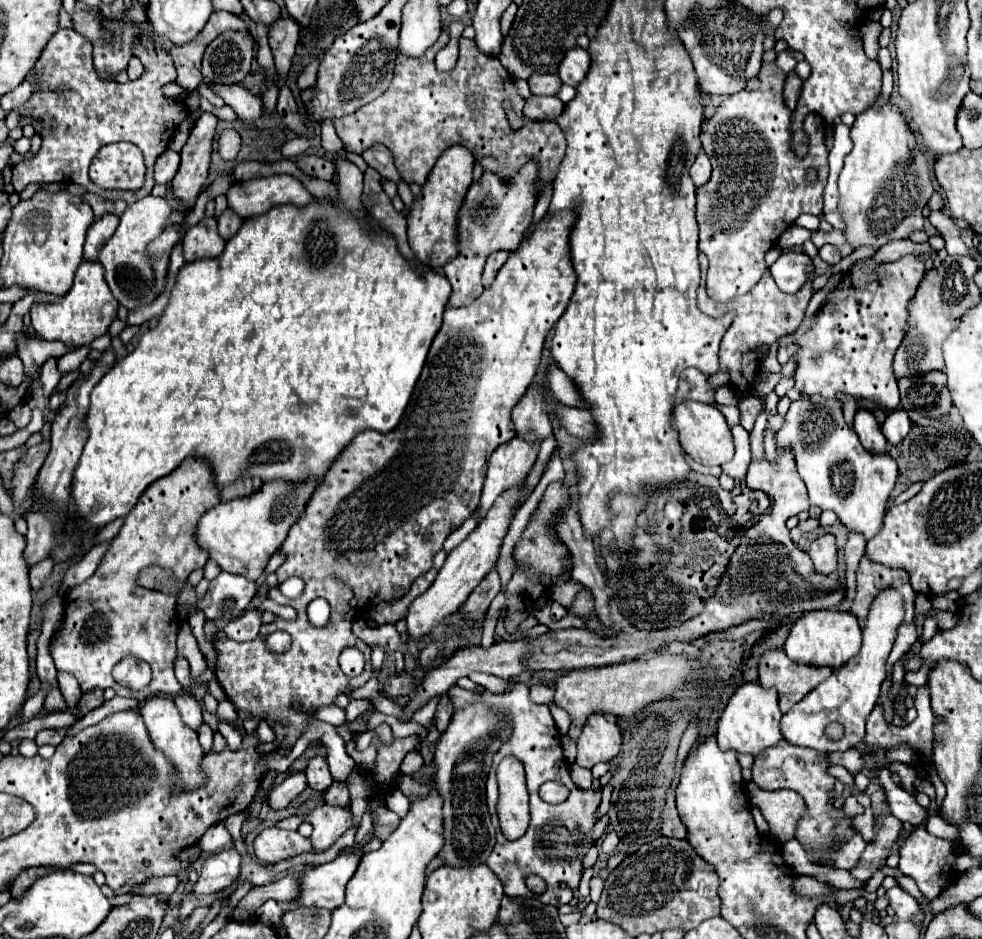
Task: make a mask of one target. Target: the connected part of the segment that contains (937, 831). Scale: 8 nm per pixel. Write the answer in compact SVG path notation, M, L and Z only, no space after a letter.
M940 816L930 817L926 824L927 831L942 839L951 839L953 842L960 839L959 830L956 826L949 824Z

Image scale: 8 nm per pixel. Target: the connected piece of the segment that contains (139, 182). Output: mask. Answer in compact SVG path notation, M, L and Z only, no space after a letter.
M131 142L103 146L91 162L89 178L105 190L139 190L145 182L143 154Z

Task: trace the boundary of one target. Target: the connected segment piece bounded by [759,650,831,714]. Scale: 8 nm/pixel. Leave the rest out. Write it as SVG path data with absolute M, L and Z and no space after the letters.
M769 650L759 660L759 684L763 688L775 688L779 694L779 708L785 714L807 692L821 684L831 670L815 670L803 664L795 664L783 650Z

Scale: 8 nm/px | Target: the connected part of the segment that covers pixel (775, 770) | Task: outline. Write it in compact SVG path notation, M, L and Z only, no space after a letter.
M787 740L779 742L777 746L771 746L771 750L765 750L763 754L755 756L755 764L753 764L753 782L761 788L761 790L779 790L779 788L789 788L795 790L803 796L805 804L807 804L807 812L805 816L799 820L797 824L797 834L795 838L803 844L803 846L813 846L815 850L823 850L827 848L833 840L845 840L847 836L851 836L855 832L855 828L851 826L851 820L847 818L845 824L839 824L837 834L833 836L833 826L837 824L837 820L843 820L845 814L843 810L833 810L833 804L827 796L827 792L833 788L835 778L827 774L827 762L823 762L823 758L819 758L821 752L811 750L811 748L803 748L803 746L795 746L789 744Z

